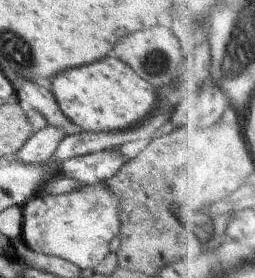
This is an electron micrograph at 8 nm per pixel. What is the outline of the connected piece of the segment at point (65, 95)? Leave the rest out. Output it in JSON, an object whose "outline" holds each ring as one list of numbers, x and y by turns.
{"outline":[[107,56,105,60,91,62,89,66,77,66,55,74,49,80,50,93,54,97,61,113,79,131,121,132,133,126,139,126,141,120,149,118,159,100,155,100,155,90,143,82,135,72,119,62,117,58]]}

